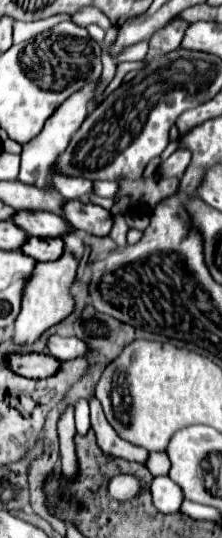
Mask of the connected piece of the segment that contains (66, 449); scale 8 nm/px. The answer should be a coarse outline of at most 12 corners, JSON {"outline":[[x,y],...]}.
{"outline":[[73,406],[59,416],[63,474],[77,474]]}

